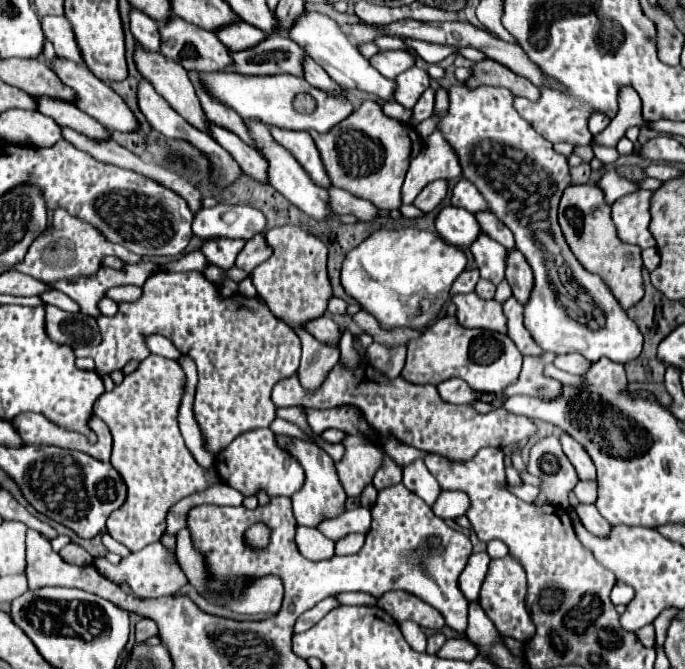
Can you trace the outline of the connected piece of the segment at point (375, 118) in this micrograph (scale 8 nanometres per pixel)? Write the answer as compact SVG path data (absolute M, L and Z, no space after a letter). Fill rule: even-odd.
M367 99L343 123L337 123L327 133L311 131L311 137L321 153L321 161L331 179L331 185L351 191L355 197L371 201L377 209L401 207L401 185L413 155L421 149L421 137L407 123L383 115L377 101Z

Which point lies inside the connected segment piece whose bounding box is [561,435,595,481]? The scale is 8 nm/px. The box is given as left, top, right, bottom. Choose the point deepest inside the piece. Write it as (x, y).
(575, 453)

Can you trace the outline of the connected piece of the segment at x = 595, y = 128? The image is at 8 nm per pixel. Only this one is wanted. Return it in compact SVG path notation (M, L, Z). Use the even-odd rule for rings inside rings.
M595 111L595 115L591 115L589 119L589 131L591 135L599 135L607 125L609 125L611 119L607 119L607 115L603 115L601 111Z

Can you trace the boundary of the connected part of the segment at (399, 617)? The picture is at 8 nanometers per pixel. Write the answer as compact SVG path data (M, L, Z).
M407 591L385 593L383 597L377 599L377 607L385 609L397 623L411 619L411 621L419 623L421 627L433 629L433 631L439 631L445 625L443 615L435 607L431 607L429 603L425 603L423 599L419 599Z

